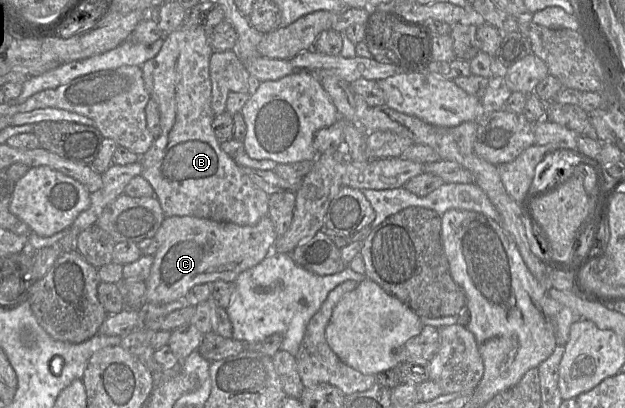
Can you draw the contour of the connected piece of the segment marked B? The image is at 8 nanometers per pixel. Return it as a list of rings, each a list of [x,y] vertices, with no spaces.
[[[202,27],[177,29],[164,35],[159,53],[142,66],[145,87],[159,106],[161,134],[149,150],[140,157],[141,176],[152,186],[165,217],[193,216],[240,226],[256,225],[269,212],[269,195],[254,184],[220,146],[213,129],[215,117],[211,108],[212,85],[209,63],[213,49],[208,32]]]

